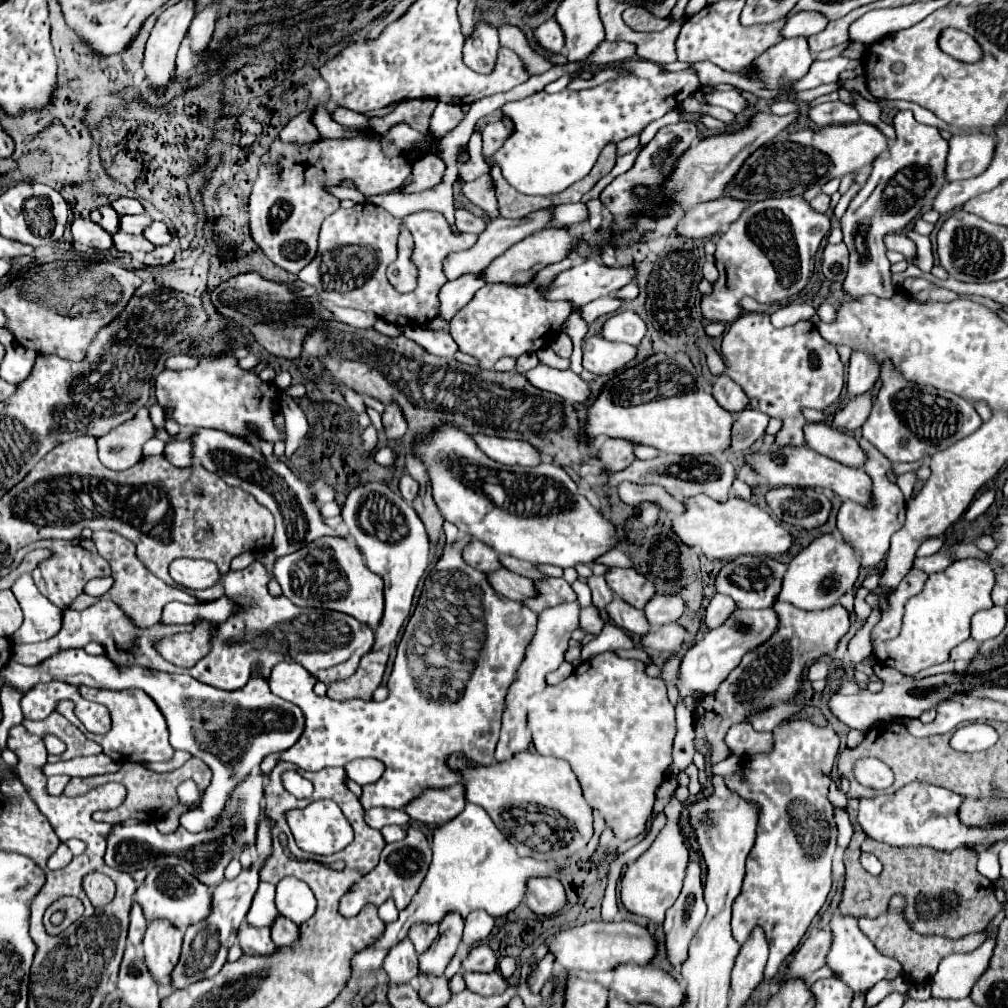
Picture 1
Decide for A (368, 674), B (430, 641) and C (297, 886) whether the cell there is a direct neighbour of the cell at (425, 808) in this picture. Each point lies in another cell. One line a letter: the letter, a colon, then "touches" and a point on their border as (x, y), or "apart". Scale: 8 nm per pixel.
A: apart
B: touches (430, 788)
C: apart

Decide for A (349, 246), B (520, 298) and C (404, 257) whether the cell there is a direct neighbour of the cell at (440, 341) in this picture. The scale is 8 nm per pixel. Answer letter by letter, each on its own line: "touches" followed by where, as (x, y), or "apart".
A: touches (415, 326)
B: touches (454, 341)
C: apart

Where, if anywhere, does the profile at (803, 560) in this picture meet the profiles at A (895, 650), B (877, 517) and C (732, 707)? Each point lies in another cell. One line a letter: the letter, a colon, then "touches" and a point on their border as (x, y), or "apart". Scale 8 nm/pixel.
A: apart
B: touches (851, 547)
C: touches (805, 610)

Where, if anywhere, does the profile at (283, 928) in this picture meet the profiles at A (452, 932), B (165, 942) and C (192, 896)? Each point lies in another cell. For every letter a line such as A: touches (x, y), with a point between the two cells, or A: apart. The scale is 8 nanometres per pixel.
A: apart
B: apart
C: apart

